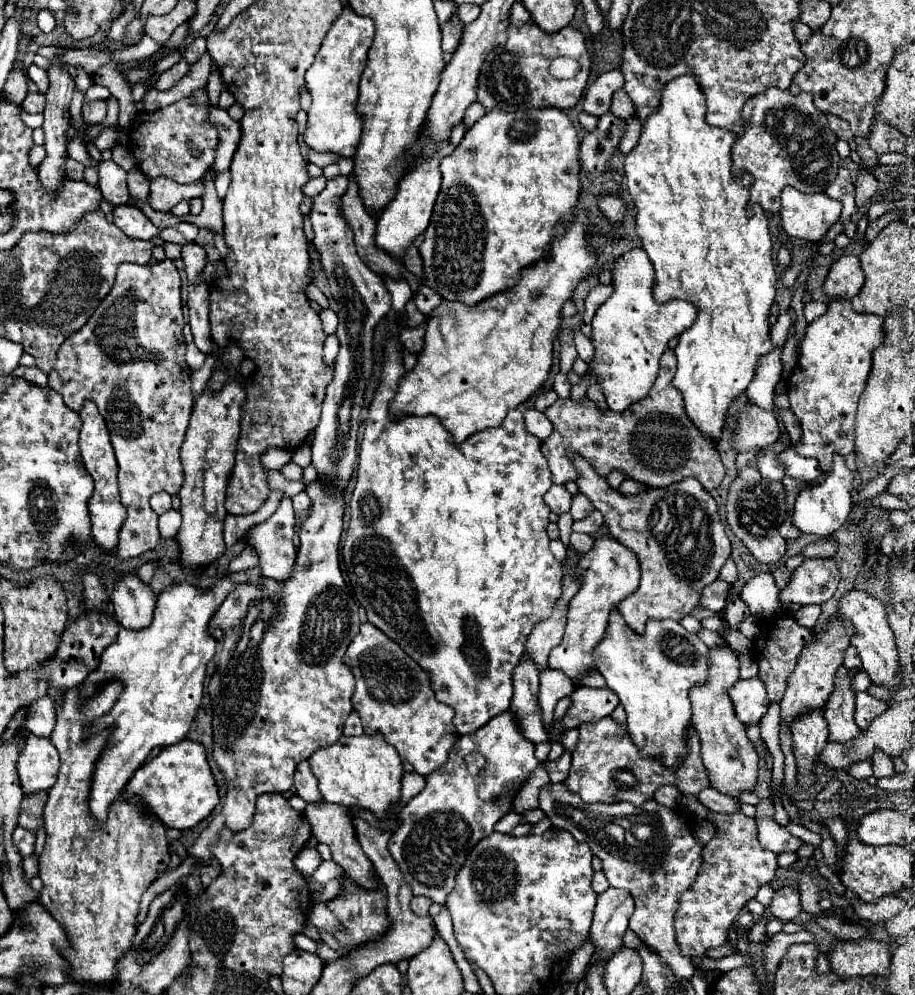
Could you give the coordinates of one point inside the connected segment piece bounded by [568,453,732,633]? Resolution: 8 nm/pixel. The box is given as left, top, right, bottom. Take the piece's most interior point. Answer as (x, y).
(676, 533)

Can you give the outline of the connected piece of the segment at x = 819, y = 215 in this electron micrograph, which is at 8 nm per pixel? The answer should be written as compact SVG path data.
M792 187L782 189L782 227L790 237L810 243L822 241L828 229L840 219L842 205L826 193L800 193Z

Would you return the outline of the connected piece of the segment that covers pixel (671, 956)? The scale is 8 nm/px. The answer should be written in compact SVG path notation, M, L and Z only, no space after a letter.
M550 787L540 791L540 809L558 829L566 829L574 839L590 845L592 853L602 861L602 871L608 883L630 891L636 901L630 929L644 941L644 945L656 951L660 961L666 963L676 977L690 979L696 969L684 959L684 955L680 955L674 931L678 899L694 883L702 865L702 845L696 843L688 817L678 817L672 809L656 801L648 801L642 807L632 803L584 803L566 789L564 795L556 795Z

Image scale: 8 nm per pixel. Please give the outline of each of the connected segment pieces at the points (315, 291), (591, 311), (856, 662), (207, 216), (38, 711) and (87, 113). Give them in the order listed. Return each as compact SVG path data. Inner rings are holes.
M310 283L310 285L308 285L306 293L308 293L308 297L310 297L312 301L316 301L322 309L326 309L326 307L328 307L328 299L326 299L326 295L324 295L324 293L314 285L314 283Z
M598 284L589 292L585 300L585 311L583 314L584 324L591 324L596 310L611 296L612 292L612 285L605 286L602 284Z
M848 647L844 651L844 667L848 667L848 669L860 669L860 657L858 657L856 647Z
M204 177L204 183L206 183L206 191L204 191L204 209L200 215L188 215L184 217L184 221L188 223L194 223L196 227L208 227L216 233L222 235L224 231L224 225L222 225L222 199L218 197L216 189L214 189L214 181L206 181L208 177Z
M42 697L34 703L30 717L26 719L26 731L34 735L44 735L50 737L52 729L56 725L56 713L54 713L54 703L48 697Z
M96 99L96 101L82 105L82 119L88 127L100 125L104 121L104 115L106 115L106 101L104 99Z

